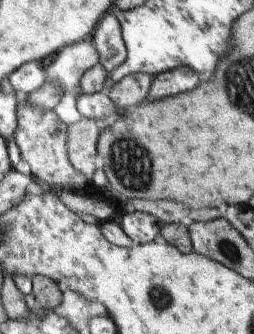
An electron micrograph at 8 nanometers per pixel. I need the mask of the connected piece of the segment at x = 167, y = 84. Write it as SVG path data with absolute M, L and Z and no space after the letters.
M178 67L178 69L172 69L168 73L160 73L153 78L148 97L140 105L150 103L150 101L160 99L160 97L170 97L170 95L190 91L196 85L198 85L198 73L194 73L192 69L187 67Z

